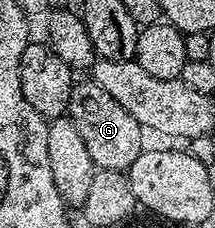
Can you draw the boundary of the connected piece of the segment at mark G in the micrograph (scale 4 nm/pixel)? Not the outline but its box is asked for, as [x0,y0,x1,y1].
[66,82,145,172]

